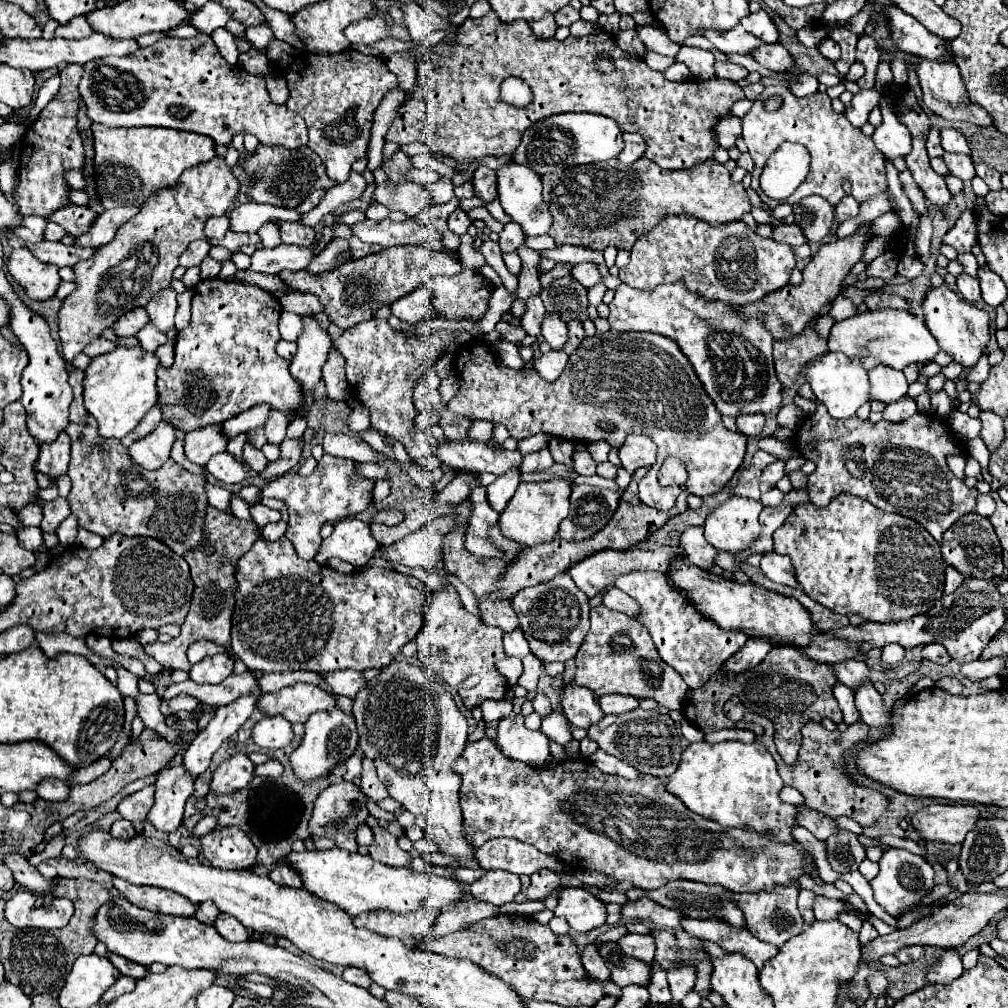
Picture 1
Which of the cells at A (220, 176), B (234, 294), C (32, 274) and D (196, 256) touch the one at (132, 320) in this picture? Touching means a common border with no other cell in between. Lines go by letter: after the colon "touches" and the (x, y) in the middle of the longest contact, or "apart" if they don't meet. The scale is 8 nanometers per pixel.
A: touches (124, 313)
B: apart
C: apart
D: apart

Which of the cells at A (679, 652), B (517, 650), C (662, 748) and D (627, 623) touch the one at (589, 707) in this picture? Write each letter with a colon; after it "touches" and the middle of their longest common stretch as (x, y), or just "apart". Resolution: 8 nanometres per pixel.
A: apart
B: apart
C: touches (596, 723)
D: touches (587, 688)

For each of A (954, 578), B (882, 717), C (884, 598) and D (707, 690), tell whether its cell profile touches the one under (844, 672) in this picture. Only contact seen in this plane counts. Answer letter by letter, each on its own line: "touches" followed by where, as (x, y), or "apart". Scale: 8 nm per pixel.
A: apart
B: touches (859, 682)
C: apart
D: touches (833, 672)

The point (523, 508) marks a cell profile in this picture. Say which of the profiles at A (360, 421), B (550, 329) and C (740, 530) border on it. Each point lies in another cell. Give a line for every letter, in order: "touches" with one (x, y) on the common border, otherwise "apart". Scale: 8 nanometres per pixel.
A: apart
B: apart
C: apart

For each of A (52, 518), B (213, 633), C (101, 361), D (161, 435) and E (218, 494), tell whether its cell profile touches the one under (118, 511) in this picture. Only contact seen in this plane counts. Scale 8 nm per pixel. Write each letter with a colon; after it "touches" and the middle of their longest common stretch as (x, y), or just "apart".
A: touches (68, 504)
B: touches (203, 531)
C: touches (97, 429)
D: touches (144, 467)
E: touches (206, 494)

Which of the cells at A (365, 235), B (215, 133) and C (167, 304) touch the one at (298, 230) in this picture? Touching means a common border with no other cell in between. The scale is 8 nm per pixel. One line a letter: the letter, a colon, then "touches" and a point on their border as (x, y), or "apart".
A: apart
B: apart
C: apart

